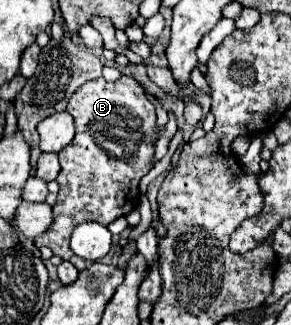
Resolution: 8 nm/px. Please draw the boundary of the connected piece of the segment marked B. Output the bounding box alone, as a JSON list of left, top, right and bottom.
[34,76,158,260]

